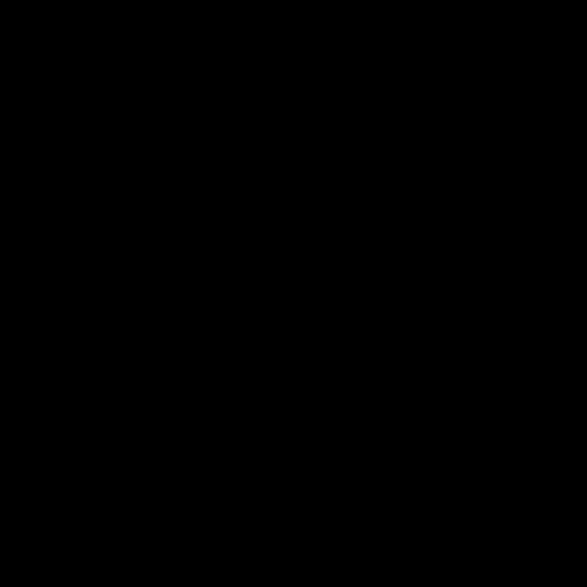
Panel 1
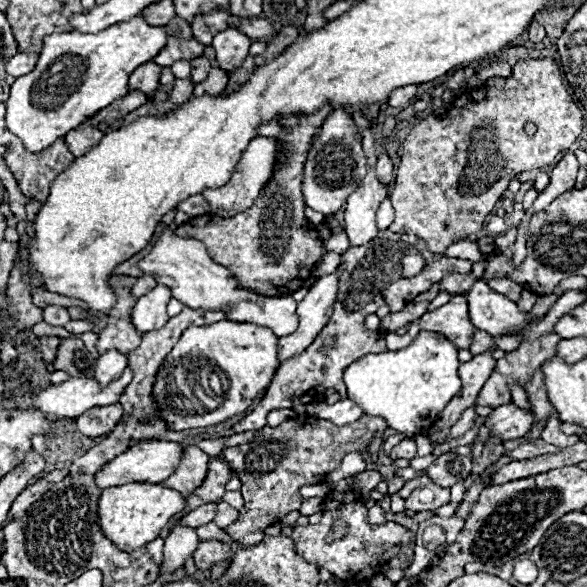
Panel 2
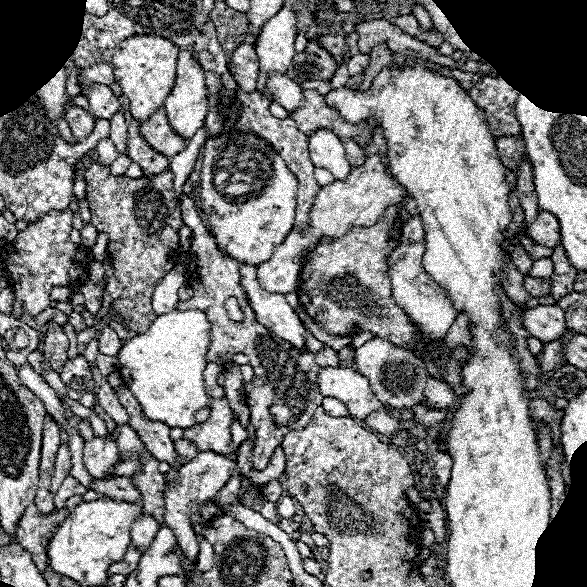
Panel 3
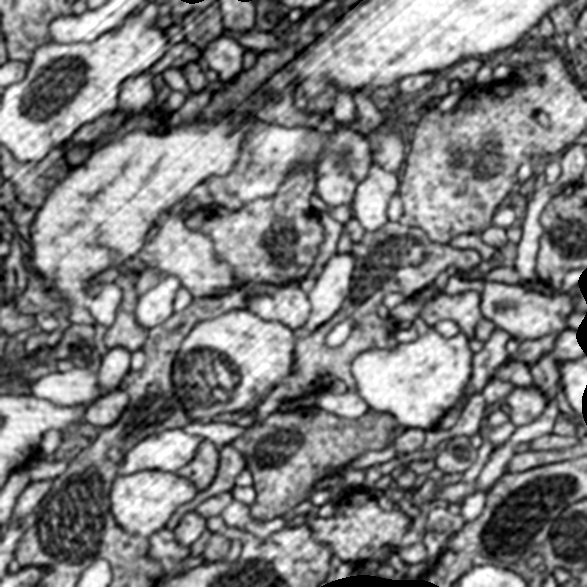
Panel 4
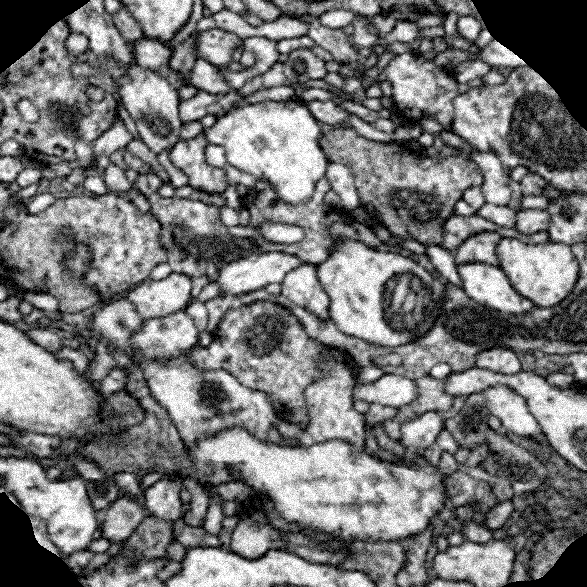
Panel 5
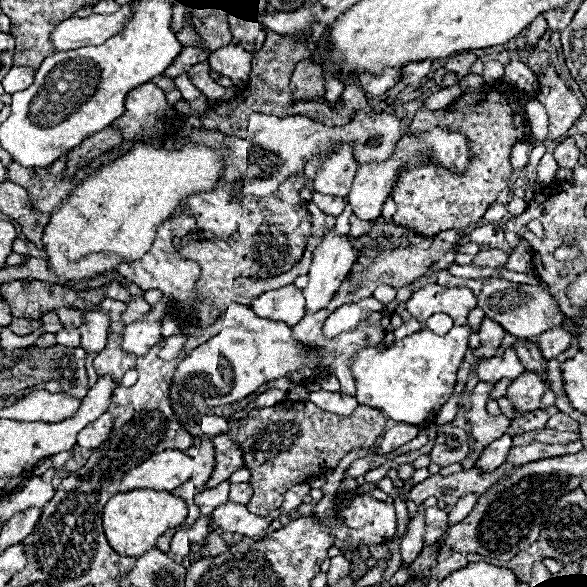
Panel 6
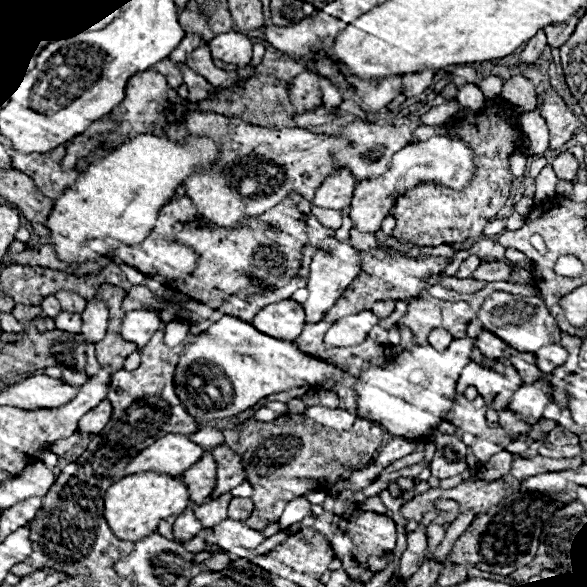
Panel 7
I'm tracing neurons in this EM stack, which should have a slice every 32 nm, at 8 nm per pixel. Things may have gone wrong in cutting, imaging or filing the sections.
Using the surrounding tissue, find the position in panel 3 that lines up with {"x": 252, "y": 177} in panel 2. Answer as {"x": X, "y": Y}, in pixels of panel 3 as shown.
{"x": 417, "y": 296}

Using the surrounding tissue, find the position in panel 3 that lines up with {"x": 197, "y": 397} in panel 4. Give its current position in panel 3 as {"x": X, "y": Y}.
{"x": 225, "y": 156}

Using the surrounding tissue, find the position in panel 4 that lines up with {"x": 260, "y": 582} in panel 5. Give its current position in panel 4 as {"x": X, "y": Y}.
{"x": 100, "y": 76}

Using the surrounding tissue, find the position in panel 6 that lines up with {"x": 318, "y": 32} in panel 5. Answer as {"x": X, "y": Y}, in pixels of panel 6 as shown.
{"x": 466, "y": 481}

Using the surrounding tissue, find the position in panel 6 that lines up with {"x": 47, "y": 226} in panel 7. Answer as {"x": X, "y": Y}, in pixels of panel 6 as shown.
{"x": 46, "y": 240}

